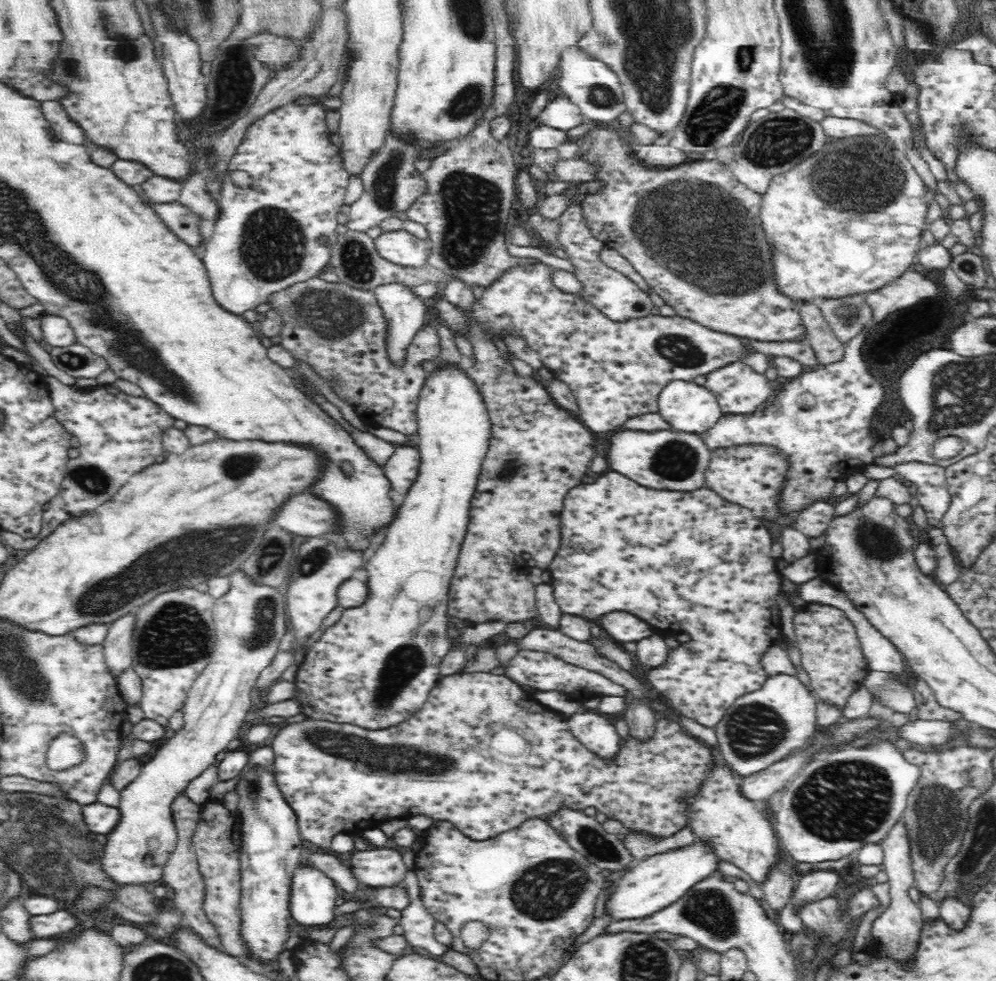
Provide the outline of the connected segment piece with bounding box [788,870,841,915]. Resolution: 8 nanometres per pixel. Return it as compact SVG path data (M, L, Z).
M818 870L818 872L810 872L799 879L796 890L788 902L792 904L796 915L799 908L806 903L831 897L838 890L841 876L836 871Z

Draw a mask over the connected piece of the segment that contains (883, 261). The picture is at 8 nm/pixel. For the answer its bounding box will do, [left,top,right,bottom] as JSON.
[760,136,930,302]

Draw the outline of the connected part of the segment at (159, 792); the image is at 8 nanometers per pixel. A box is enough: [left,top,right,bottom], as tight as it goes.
[102,568,287,886]

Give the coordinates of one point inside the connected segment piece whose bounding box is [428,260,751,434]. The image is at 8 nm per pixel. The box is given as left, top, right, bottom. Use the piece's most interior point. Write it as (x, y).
(616, 370)

